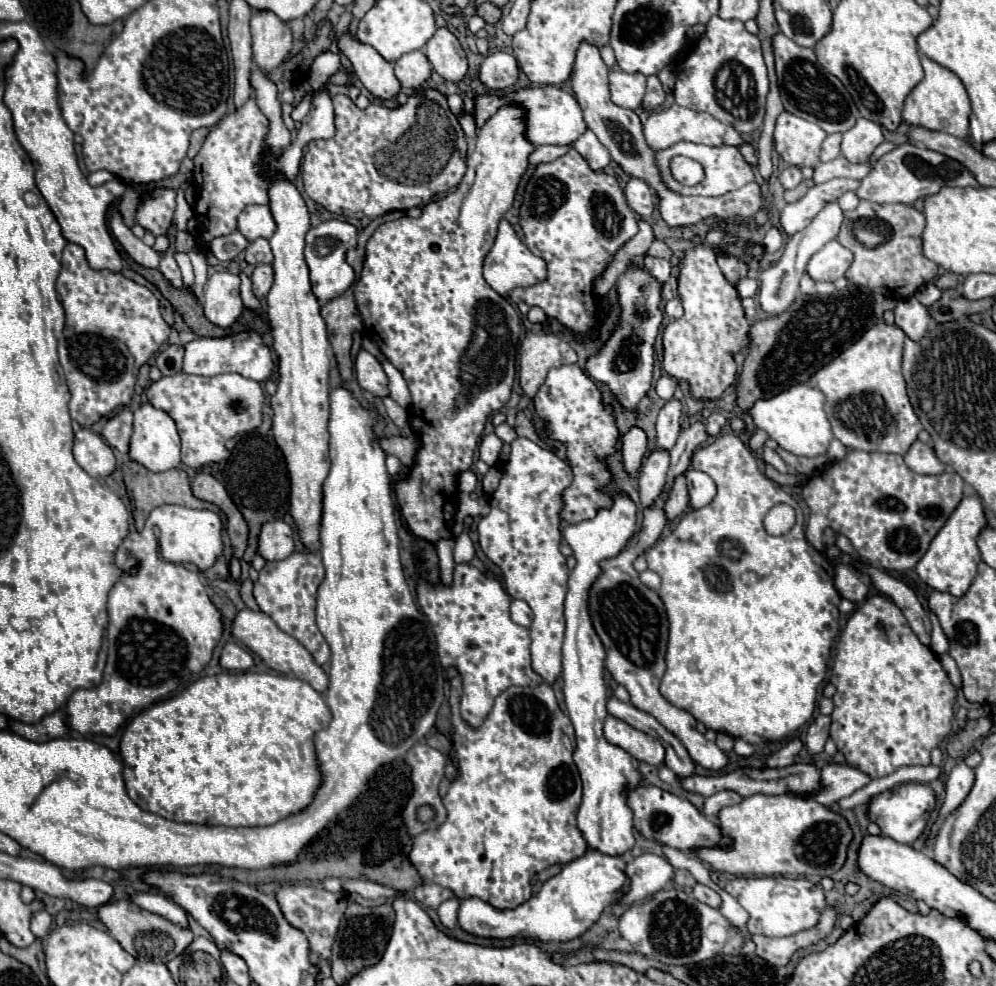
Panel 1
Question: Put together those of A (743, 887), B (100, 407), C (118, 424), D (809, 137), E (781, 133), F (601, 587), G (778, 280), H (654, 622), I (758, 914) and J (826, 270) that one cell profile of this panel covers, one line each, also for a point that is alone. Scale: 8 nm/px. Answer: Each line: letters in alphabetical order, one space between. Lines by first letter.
A I
B
C
D E
F H
G
J

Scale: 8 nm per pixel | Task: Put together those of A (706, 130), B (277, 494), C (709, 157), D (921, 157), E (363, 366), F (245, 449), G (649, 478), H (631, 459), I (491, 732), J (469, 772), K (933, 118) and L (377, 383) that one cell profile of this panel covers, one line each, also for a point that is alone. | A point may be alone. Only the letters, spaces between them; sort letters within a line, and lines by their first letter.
A
B F
C
D
E L
G
H
I J
K

